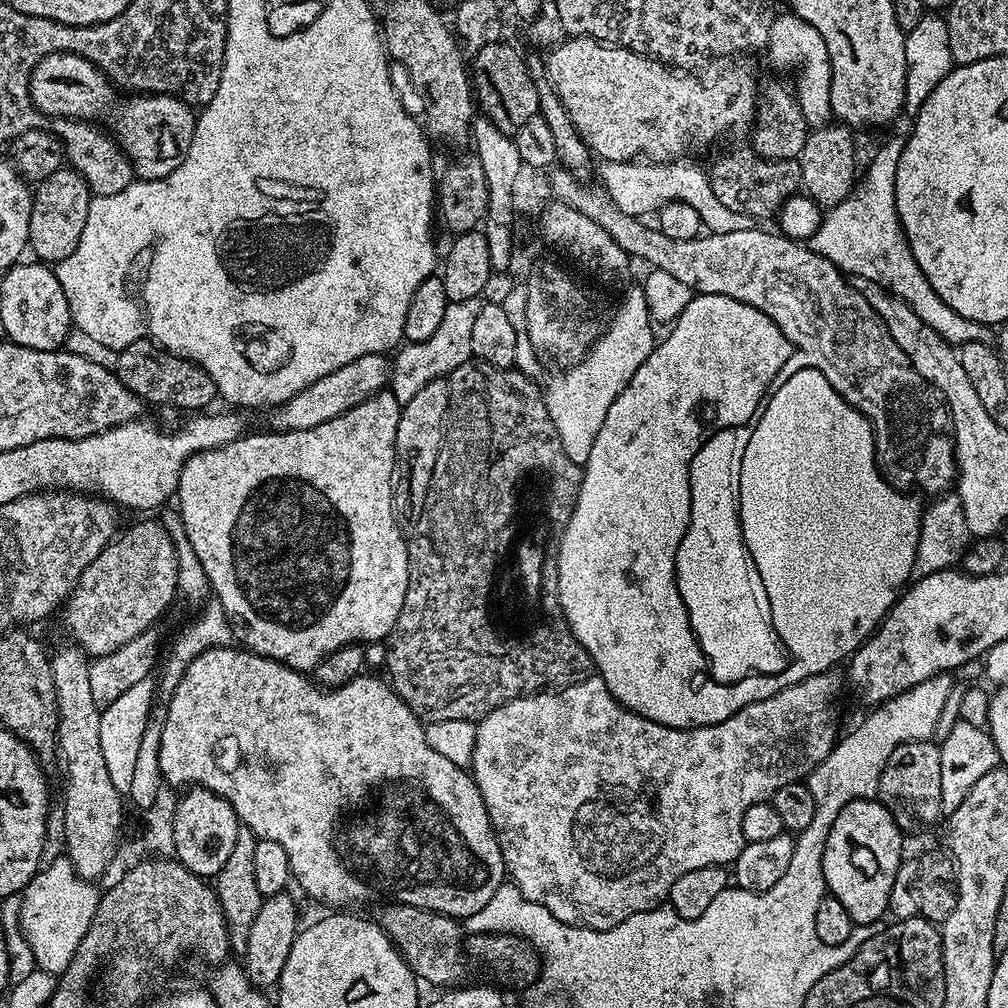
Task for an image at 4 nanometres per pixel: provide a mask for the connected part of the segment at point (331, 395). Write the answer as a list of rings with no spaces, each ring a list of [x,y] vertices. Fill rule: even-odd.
[[[379,352],[362,354],[362,358],[354,358],[354,362],[346,362],[346,366],[338,366],[338,370],[318,378],[318,382],[310,382],[310,386],[306,386],[306,390],[294,394],[294,398],[290,398],[284,404],[275,405],[271,409],[271,427],[276,430],[293,432],[322,426],[322,422],[330,422],[330,418],[338,418],[342,414],[346,414],[346,410],[354,410],[354,406],[385,391],[389,384],[389,357]]]

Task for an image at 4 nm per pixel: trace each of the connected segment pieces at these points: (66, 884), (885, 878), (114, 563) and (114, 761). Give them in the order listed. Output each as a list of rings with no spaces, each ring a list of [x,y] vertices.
[[[68,866],[58,869],[53,880],[44,881],[42,876],[33,876],[31,885],[20,896],[20,921],[26,942],[30,942],[30,950],[34,950],[37,969],[41,973],[59,974],[70,966],[86,930],[92,924],[98,892]]]
[[[875,798],[866,800],[852,800],[843,808],[838,814],[838,818],[834,820],[834,826],[830,826],[830,834],[826,838],[826,850],[822,854],[822,874],[824,875],[824,887],[834,898],[838,898],[838,902],[842,902],[842,906],[846,906],[846,914],[850,914],[853,925],[858,924],[874,924],[881,918],[880,915],[885,915],[888,912],[888,903],[890,902],[890,888],[894,886],[894,878],[898,874],[902,857],[900,855],[904,852],[905,837],[900,831],[900,827],[894,822],[894,818],[885,809],[884,805]]]
[[[140,518],[137,524],[132,524],[128,529],[121,531],[112,543],[108,544],[86,566],[80,575],[80,582],[72,589],[71,596],[63,605],[64,624],[73,641],[83,648],[89,657],[97,658],[108,655],[119,647],[126,646],[132,638],[137,638],[144,631],[151,629],[155,620],[172,604],[172,599],[177,599],[179,586],[179,566],[176,557],[176,547],[166,527],[159,519]]]
[[[148,675],[137,684],[126,690],[120,698],[116,698],[110,705],[103,707],[99,722],[99,744],[102,746],[102,756],[106,761],[106,768],[110,771],[110,780],[113,782],[115,789],[122,796],[128,795],[130,785],[134,782],[135,763],[138,762],[139,747],[142,744],[142,736],[148,721],[151,719],[151,713],[154,705],[152,702],[156,699],[158,684],[153,675]]]

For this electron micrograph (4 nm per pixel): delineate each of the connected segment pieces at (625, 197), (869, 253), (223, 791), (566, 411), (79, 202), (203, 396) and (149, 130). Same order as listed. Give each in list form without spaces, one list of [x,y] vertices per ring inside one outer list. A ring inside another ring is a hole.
[[[608,162],[600,172],[604,179],[602,186],[618,206],[618,210],[637,218],[647,217],[647,212],[655,213],[668,203],[678,202],[692,206],[700,215],[701,225],[709,233],[753,227],[753,217],[743,216],[727,206],[722,206],[718,194],[714,194],[711,179],[705,169],[703,172],[692,164],[680,163],[684,162]]]
[[[903,131],[896,132],[873,154],[868,169],[865,172],[863,169],[851,195],[823,213],[821,224],[806,243],[813,252],[827,258],[835,268],[849,277],[869,280],[887,288],[892,295],[906,302],[910,310],[914,310],[914,314],[918,314],[918,318],[922,318],[922,322],[926,322],[926,326],[930,326],[947,344],[959,346],[989,343],[994,336],[993,329],[987,324],[962,318],[958,310],[950,310],[950,306],[946,306],[946,302],[934,294],[934,286],[926,282],[926,274],[922,274],[918,262],[914,262],[896,213],[898,158],[907,141]]]
[[[229,646],[227,648],[211,648],[206,650],[198,658],[194,658],[194,662],[190,664],[186,670],[186,674],[178,682],[178,686],[174,690],[174,694],[167,697],[166,711],[164,712],[164,729],[160,735],[160,775],[165,785],[184,784],[183,786],[199,786],[208,788],[211,792],[216,792],[228,805],[236,812],[236,818],[240,821],[245,829],[253,833],[260,840],[273,840],[278,842],[278,846],[282,846],[282,850],[286,850],[286,858],[288,859],[288,867],[291,875],[300,883],[300,888],[305,897],[317,899],[318,902],[331,905],[336,910],[348,910],[351,904],[364,904],[367,900],[372,900],[378,896],[376,890],[376,868],[380,868],[380,884],[384,884],[383,895],[389,901],[397,904],[409,904],[410,906],[418,906],[425,908],[431,912],[440,912],[443,916],[453,918],[467,918],[478,910],[482,910],[482,906],[486,906],[486,902],[490,902],[490,898],[494,898],[494,894],[500,889],[500,885],[506,876],[504,867],[504,859],[502,858],[502,850],[500,843],[496,841],[496,834],[492,830],[492,823],[488,817],[488,807],[482,798],[482,794],[478,790],[476,781],[472,779],[471,771],[454,766],[454,762],[450,762],[446,758],[442,758],[442,754],[438,754],[438,750],[430,747],[430,742],[426,742],[426,734],[424,733],[424,724],[410,710],[410,706],[406,706],[406,702],[402,702],[402,698],[393,690],[391,683],[387,679],[379,680],[376,676],[368,676],[369,674],[361,674],[353,678],[350,682],[346,682],[341,688],[333,688],[331,690],[321,690],[305,673],[297,672],[295,668],[288,668],[284,664],[280,664],[277,660],[272,660],[268,656],[260,656],[256,652],[249,652],[240,646]]]
[[[636,286],[624,296],[616,317],[607,321],[602,335],[592,344],[584,359],[571,365],[549,388],[546,388],[548,413],[562,438],[562,450],[576,464],[583,466],[588,460],[590,446],[606,422],[606,410],[622,394],[622,390],[634,378],[638,366],[650,358],[658,343],[658,336],[652,333],[654,321],[648,316],[643,287]]]
[[[65,166],[54,170],[50,178],[39,181],[32,192],[32,209],[30,210],[30,230],[28,231],[28,248],[33,252],[37,261],[49,266],[55,266],[70,258],[78,246],[78,238],[82,238],[82,230],[86,230],[86,218],[90,214],[90,202],[92,191],[88,183],[81,178],[80,173],[71,166]]]
[[[141,338],[135,340],[130,346],[119,349],[116,357],[116,366],[114,369],[117,378],[124,383],[128,389],[139,396],[141,401],[152,404],[173,404],[176,408],[198,408],[194,410],[204,410],[208,403],[213,399],[217,399],[216,384],[210,378],[210,374],[206,374],[206,370],[199,368],[197,364],[193,364],[191,360],[183,360],[181,356],[175,356],[173,352],[167,348],[161,348],[155,340],[151,338]]]
[[[73,52],[43,56],[28,79],[28,94],[37,112],[49,118],[99,122],[106,126],[120,150],[127,154],[139,179],[161,180],[178,170],[190,150],[197,113],[177,96],[128,94],[125,100],[119,100],[115,91],[107,72]]]

